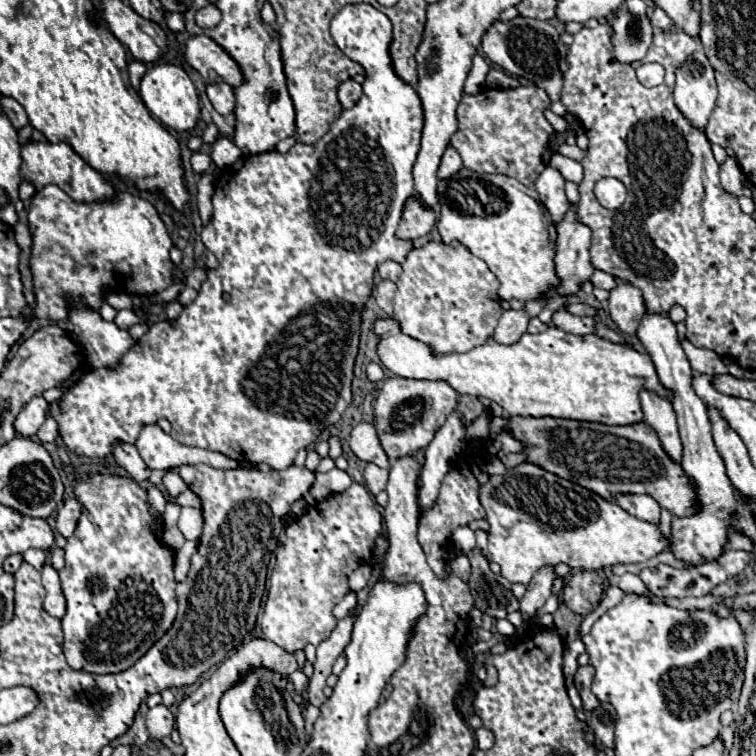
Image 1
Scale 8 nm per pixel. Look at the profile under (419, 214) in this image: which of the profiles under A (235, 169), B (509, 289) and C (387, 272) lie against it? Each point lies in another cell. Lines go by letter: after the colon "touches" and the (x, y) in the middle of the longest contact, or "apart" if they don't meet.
A: touches (400, 222)
B: touches (437, 217)
C: apart

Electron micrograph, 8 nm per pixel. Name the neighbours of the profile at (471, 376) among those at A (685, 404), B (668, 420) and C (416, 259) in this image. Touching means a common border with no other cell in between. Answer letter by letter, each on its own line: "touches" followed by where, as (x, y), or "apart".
A: touches (657, 375)
B: touches (652, 391)
C: touches (431, 345)

